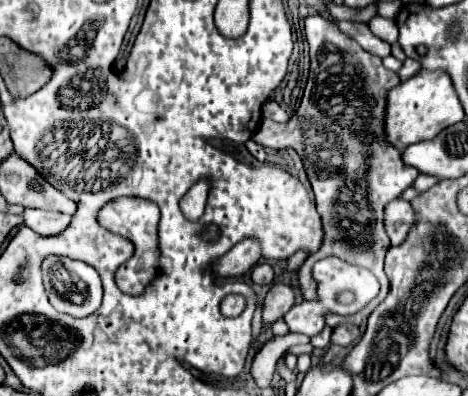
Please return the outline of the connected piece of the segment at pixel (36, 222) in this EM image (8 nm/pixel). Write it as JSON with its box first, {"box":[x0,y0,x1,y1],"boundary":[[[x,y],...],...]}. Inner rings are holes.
{"box":[23,208,71,236],"boundary":[[[29,208],[23,212],[23,218],[25,218],[25,224],[41,236],[57,236],[71,222],[69,214],[47,212],[47,210],[29,210]]]}

